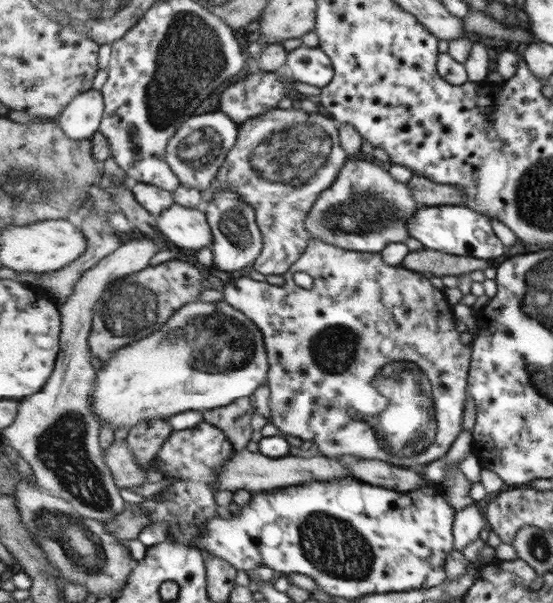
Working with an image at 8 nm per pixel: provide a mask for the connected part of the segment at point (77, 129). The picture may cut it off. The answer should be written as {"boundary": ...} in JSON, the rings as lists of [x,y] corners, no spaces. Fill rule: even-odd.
{"boundary":[[[93,89],[78,95],[60,115],[59,122],[73,139],[93,138],[101,131],[106,110],[103,90]]]}

